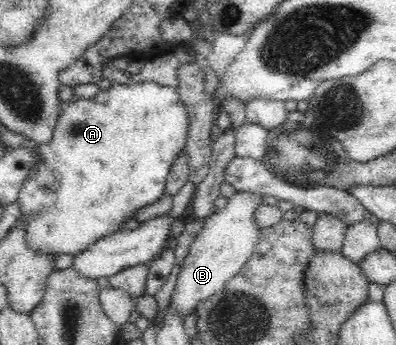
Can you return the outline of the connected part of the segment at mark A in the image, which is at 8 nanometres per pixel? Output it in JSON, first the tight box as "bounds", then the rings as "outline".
{"bounds":[17,81,191,255],"outline":[[[136,81],[126,84],[112,82],[107,90],[99,90],[88,99],[71,101],[58,115],[53,139],[47,144],[38,145],[38,149],[40,149],[40,161],[30,172],[24,189],[21,189],[19,198],[17,199],[20,202],[19,204],[21,204],[21,217],[24,217],[26,223],[28,223],[27,244],[29,244],[29,248],[35,250],[35,252],[39,252],[39,254],[43,252],[43,254],[59,255],[62,253],[71,253],[77,255],[88,245],[94,244],[102,236],[111,235],[111,233],[121,230],[121,227],[135,213],[139,212],[139,209],[155,203],[156,200],[159,200],[165,194],[165,185],[173,163],[186,150],[190,127],[191,116],[189,116],[189,110],[185,109],[185,104],[178,97],[178,88],[163,85],[157,83],[157,81]]]}

